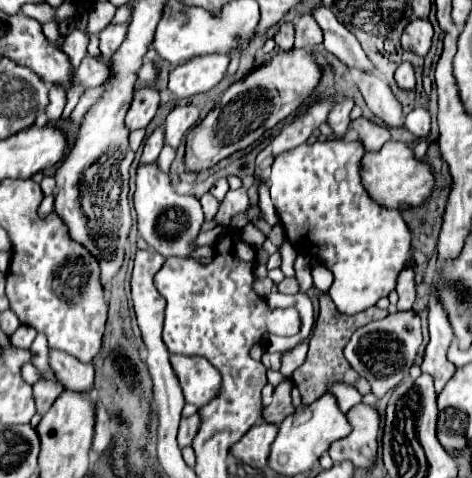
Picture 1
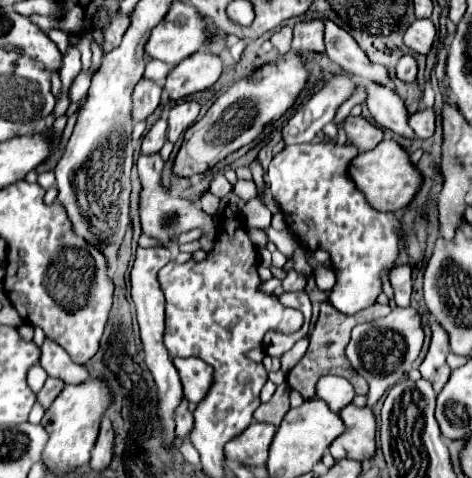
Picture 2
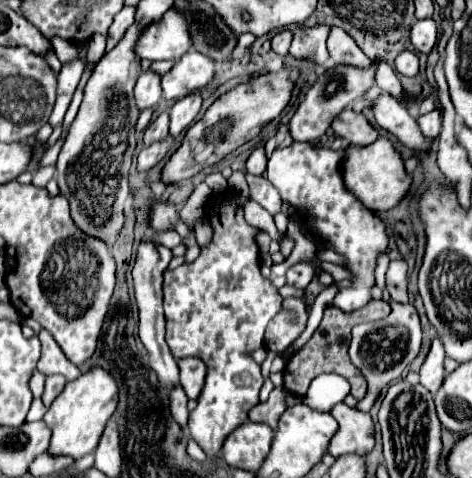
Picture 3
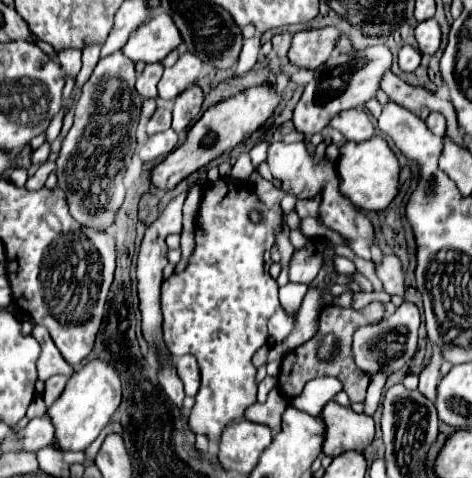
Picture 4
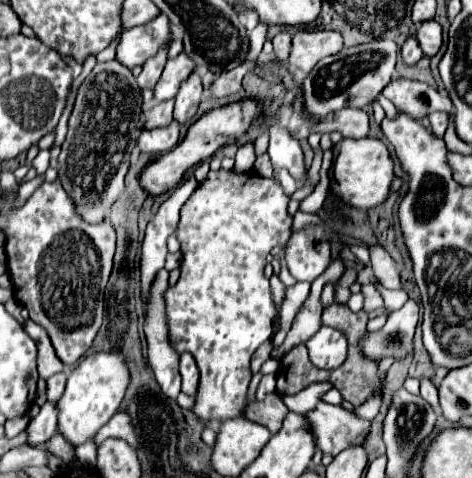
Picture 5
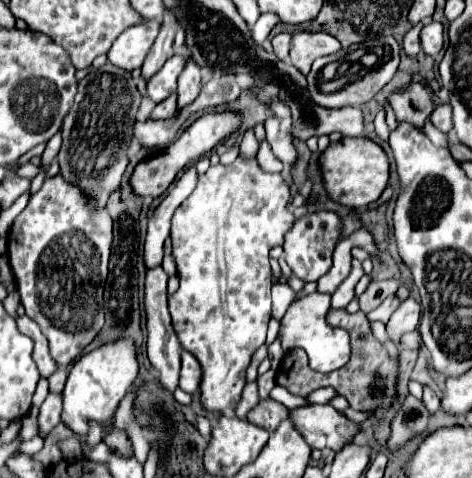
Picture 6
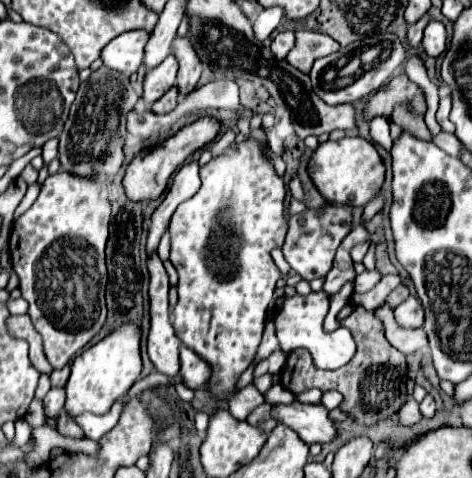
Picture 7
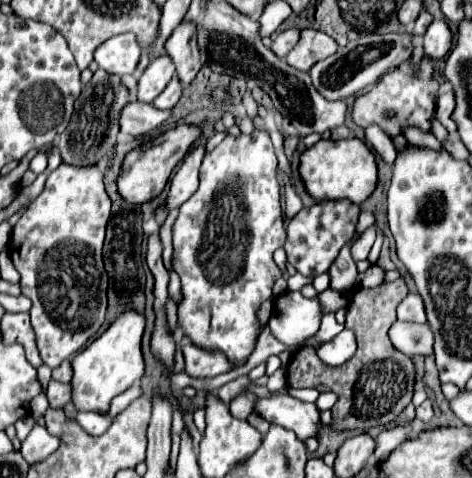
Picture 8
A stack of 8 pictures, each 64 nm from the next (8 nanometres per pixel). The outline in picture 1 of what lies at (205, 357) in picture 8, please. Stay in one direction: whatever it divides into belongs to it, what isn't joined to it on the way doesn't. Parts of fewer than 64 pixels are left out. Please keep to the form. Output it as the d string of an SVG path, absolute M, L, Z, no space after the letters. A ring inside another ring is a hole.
M172 354L170 360L184 390L186 402L196 404L200 408L208 404L212 396L216 396L220 388L220 374L212 364L208 364L208 360L200 356L176 356L176 354Z

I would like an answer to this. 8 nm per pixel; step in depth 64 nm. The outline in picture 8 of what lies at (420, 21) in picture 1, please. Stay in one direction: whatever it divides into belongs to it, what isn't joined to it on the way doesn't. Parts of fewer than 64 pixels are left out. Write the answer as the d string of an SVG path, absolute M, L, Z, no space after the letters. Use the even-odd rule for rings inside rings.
M434 20L424 34L424 52L432 60L440 60L450 52L452 32L444 20Z

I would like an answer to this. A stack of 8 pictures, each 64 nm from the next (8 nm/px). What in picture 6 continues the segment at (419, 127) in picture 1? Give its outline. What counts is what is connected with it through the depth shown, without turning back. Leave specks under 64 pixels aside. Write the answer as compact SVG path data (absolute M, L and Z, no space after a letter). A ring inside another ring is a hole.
M446 102L446 104L440 104L434 114L432 114L432 124L442 130L442 132L450 132L452 128L452 106Z

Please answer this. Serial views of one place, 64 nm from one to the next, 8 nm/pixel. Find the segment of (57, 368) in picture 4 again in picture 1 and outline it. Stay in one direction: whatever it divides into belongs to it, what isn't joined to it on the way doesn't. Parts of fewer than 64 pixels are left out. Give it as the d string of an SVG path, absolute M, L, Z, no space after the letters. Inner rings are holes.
M50 350L50 368L56 376L56 380L60 380L64 384L64 388L70 390L84 390L90 392L94 388L94 366L92 364L84 364L80 360L76 360L74 356L62 352L62 350Z

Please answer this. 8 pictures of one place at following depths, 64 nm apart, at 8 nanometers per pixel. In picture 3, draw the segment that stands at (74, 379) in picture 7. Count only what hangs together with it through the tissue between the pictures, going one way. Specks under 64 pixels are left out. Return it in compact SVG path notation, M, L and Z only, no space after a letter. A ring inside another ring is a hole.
M90 368L76 380L68 382L62 394L52 402L52 406L44 416L44 422L52 428L50 452L74 456L76 460L92 452L98 446L104 426L114 414L116 406L118 406L118 384L112 378L112 374L108 374L104 368Z

